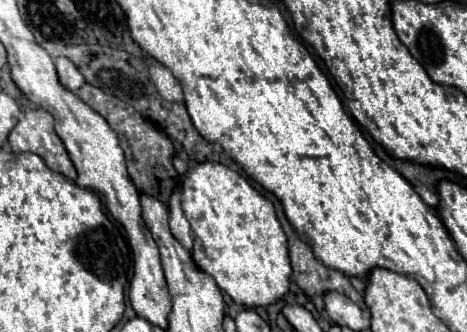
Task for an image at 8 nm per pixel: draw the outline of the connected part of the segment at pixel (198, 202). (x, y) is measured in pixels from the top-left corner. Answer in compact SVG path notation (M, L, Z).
M205 160L187 170L187 176L181 180L181 208L191 224L191 234L195 240L193 260L195 264L215 278L217 286L227 292L235 304L245 308L269 306L289 294L291 286L291 262L289 262L289 244L287 236L277 220L275 206L257 192L243 176L231 168Z

